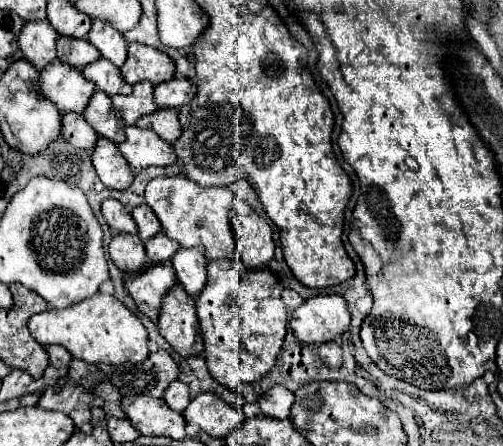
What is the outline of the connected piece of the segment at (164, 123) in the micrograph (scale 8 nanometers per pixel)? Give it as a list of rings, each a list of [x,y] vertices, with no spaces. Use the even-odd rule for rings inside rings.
[[[157,109],[155,113],[137,119],[135,125],[141,129],[155,131],[167,143],[175,143],[181,135],[181,123],[179,123],[177,109]]]

